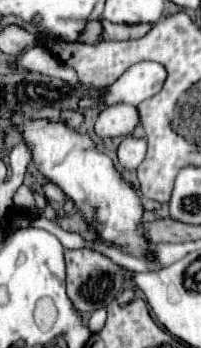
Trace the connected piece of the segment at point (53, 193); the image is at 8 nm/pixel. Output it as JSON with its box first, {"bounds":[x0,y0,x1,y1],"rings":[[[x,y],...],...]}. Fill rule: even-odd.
{"bounds":[43,182,65,204],"rings":[[[47,182],[47,184],[43,184],[43,190],[45,190],[45,196],[47,196],[47,200],[49,200],[51,204],[55,204],[55,202],[65,202],[65,192],[63,192],[57,184]]]}

